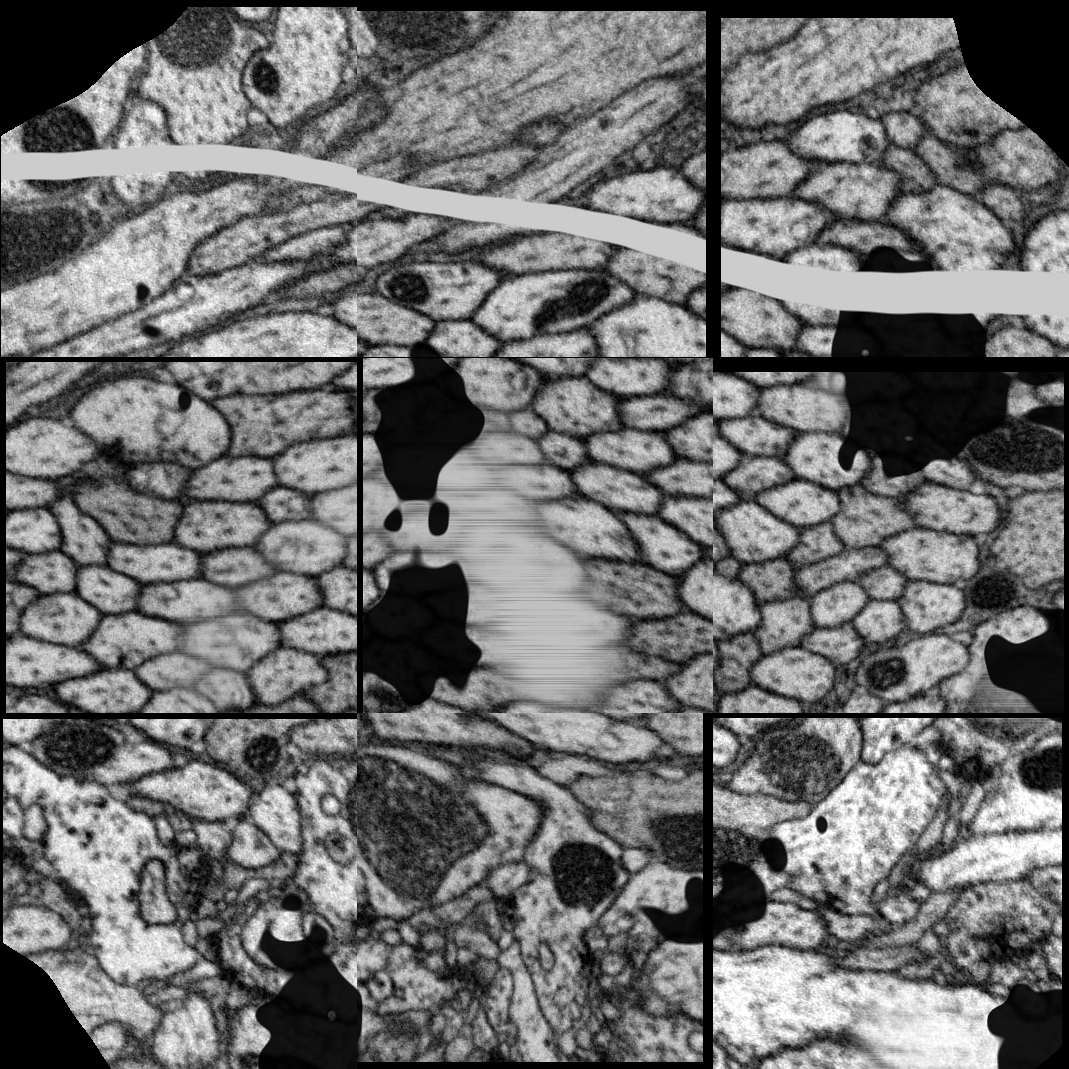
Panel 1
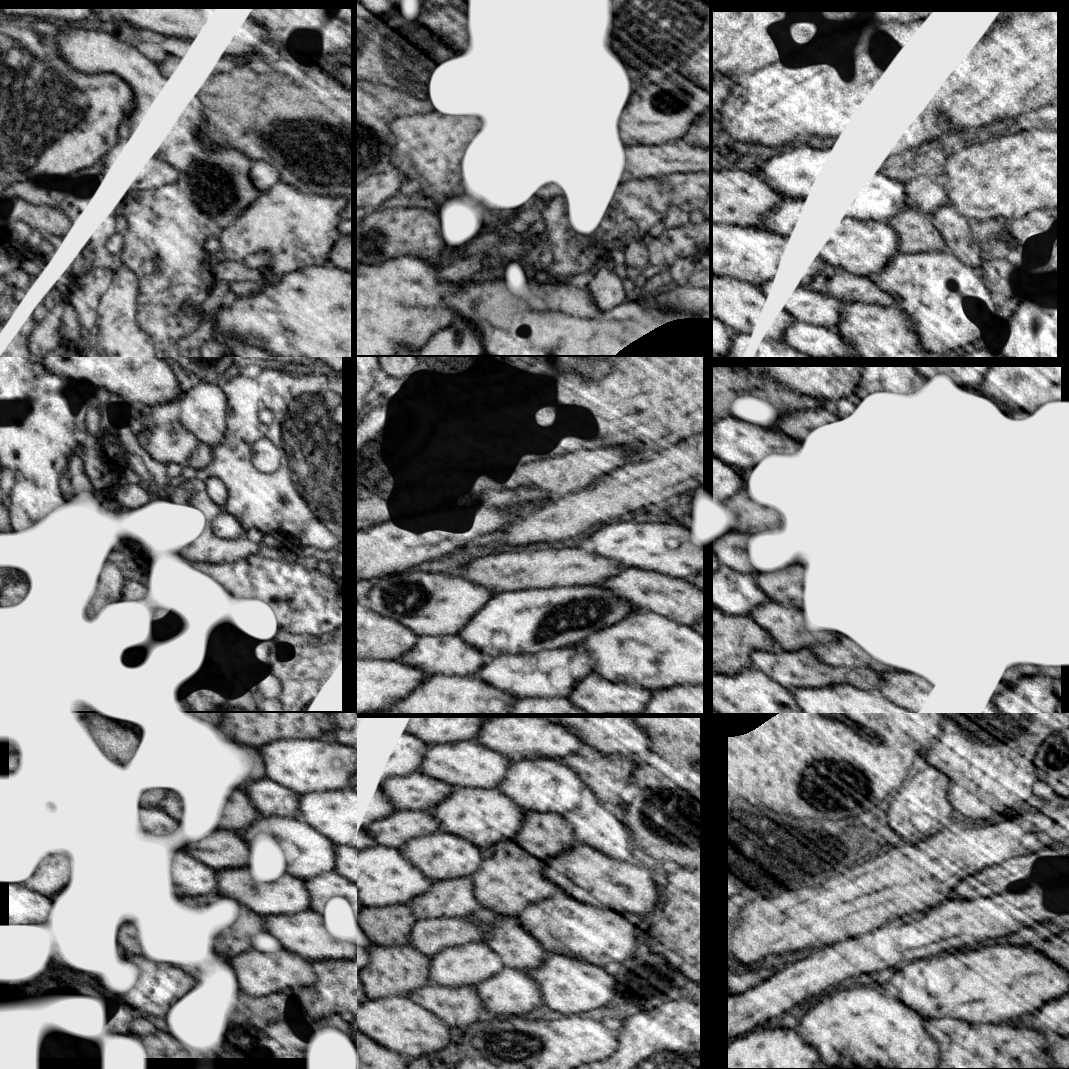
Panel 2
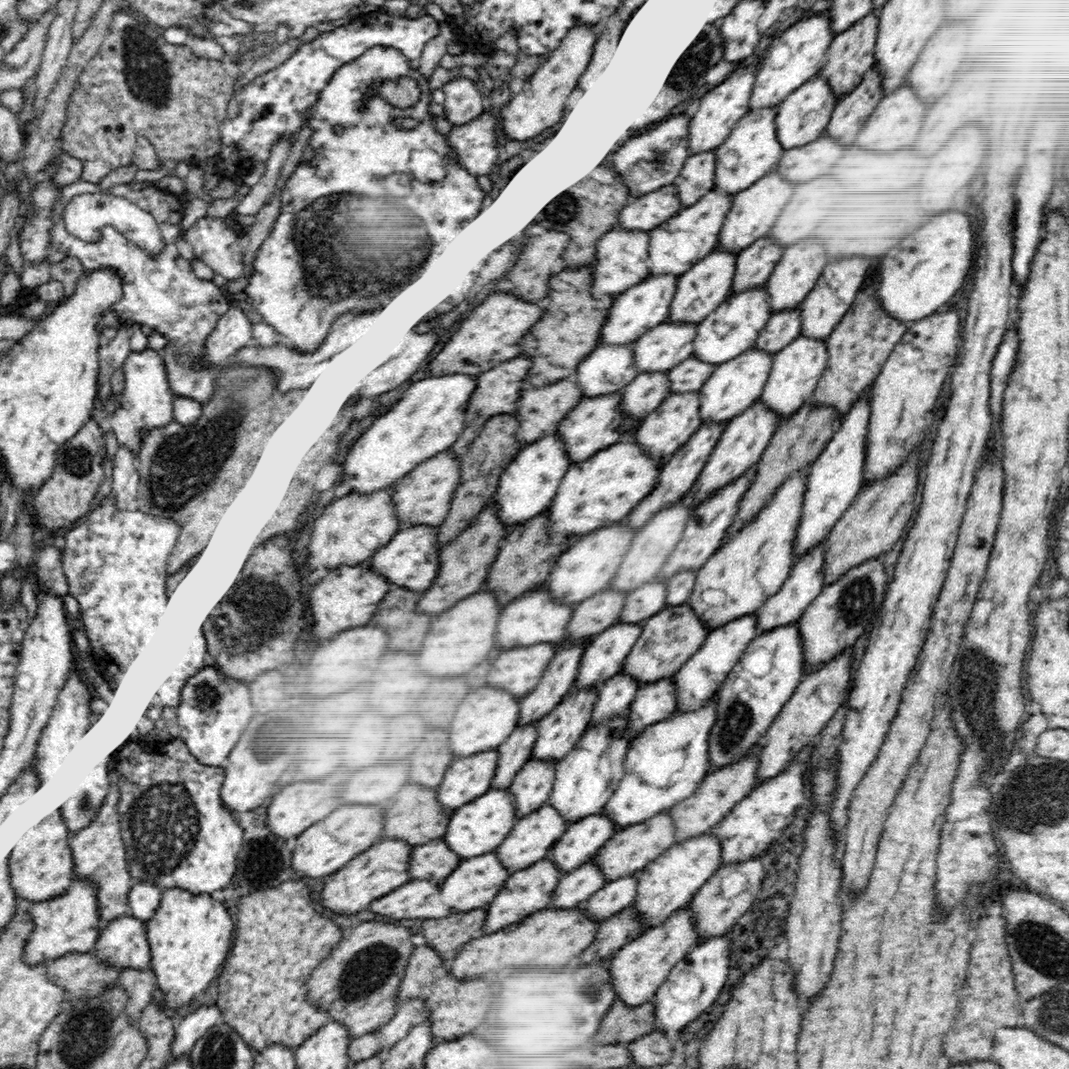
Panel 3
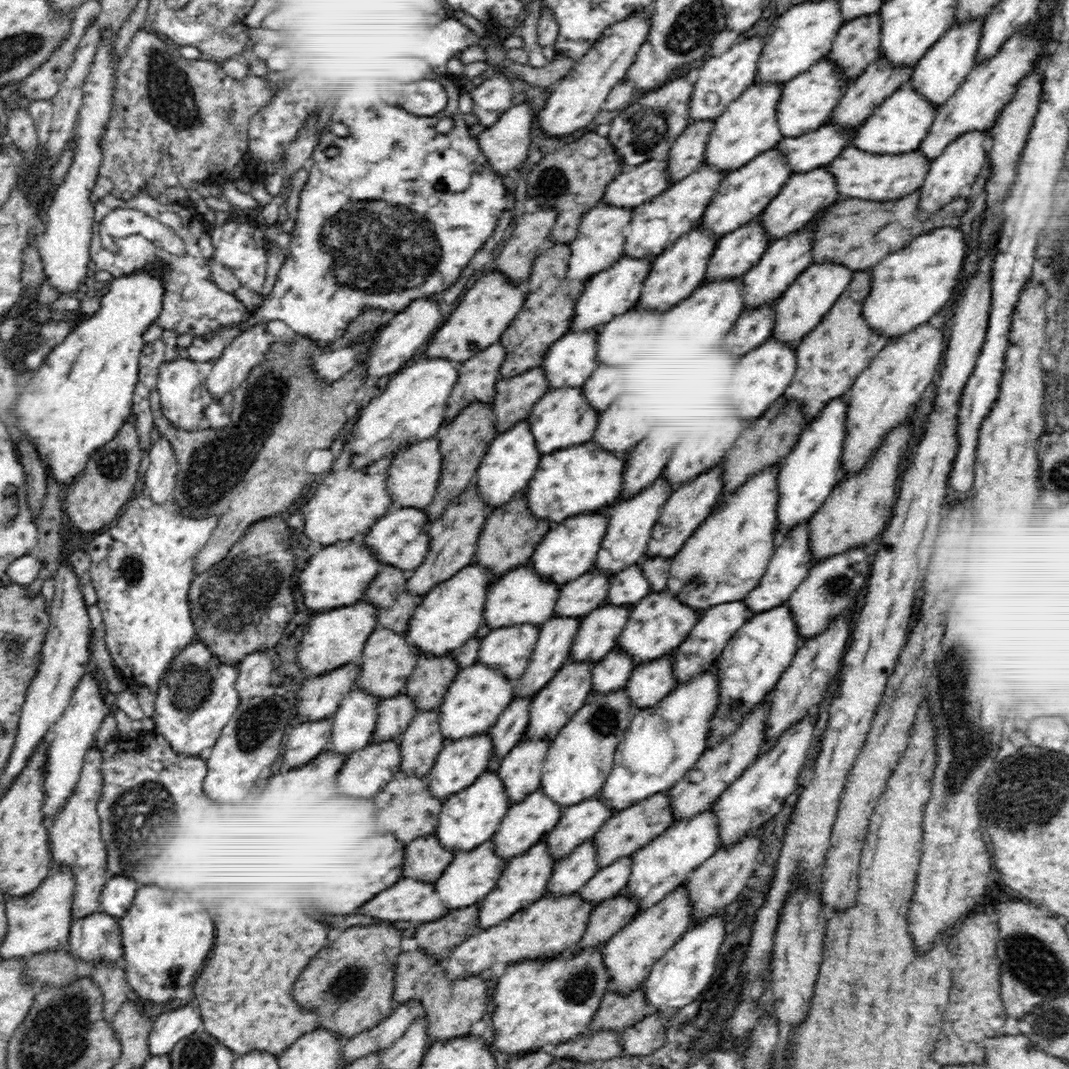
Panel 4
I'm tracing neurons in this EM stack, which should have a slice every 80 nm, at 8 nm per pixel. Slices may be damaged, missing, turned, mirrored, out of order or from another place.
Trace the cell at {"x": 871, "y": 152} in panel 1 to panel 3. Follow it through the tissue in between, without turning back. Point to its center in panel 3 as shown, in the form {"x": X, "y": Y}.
{"x": 697, "y": 980}

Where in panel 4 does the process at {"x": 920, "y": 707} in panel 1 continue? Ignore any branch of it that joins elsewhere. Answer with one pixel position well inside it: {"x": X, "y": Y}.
{"x": 198, "y": 695}

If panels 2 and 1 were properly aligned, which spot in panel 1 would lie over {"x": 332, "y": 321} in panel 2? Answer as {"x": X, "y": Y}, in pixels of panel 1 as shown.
{"x": 693, "y": 980}

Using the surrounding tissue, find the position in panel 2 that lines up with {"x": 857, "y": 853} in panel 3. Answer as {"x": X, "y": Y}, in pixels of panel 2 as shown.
{"x": 628, "y": 453}

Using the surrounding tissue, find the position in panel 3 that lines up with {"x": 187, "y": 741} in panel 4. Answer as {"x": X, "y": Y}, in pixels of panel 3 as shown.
{"x": 209, "y": 745}

